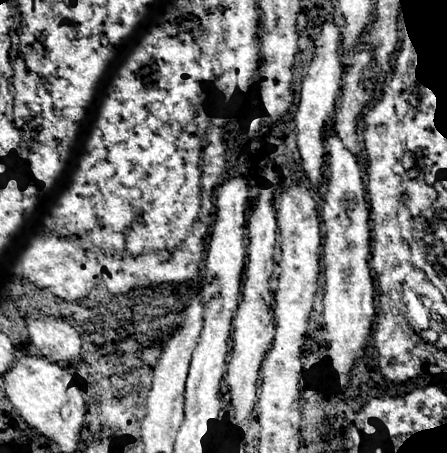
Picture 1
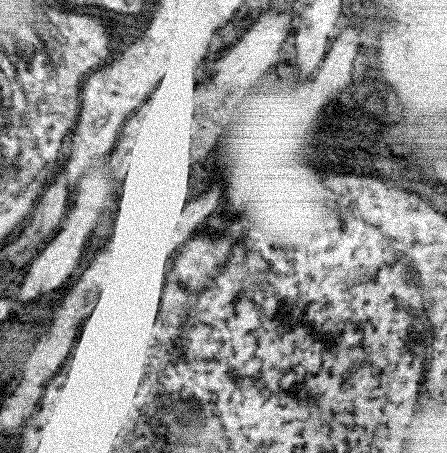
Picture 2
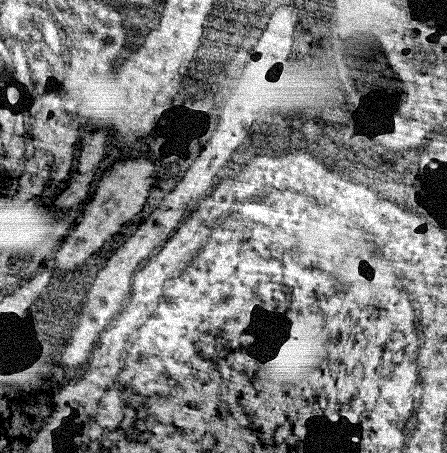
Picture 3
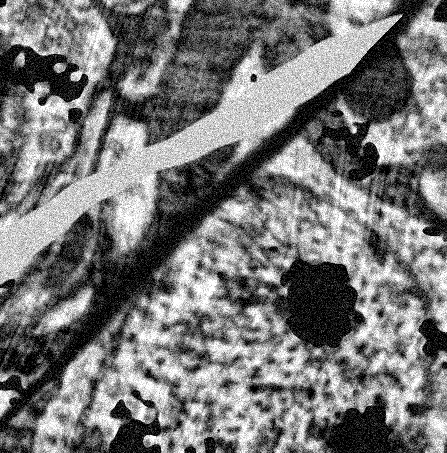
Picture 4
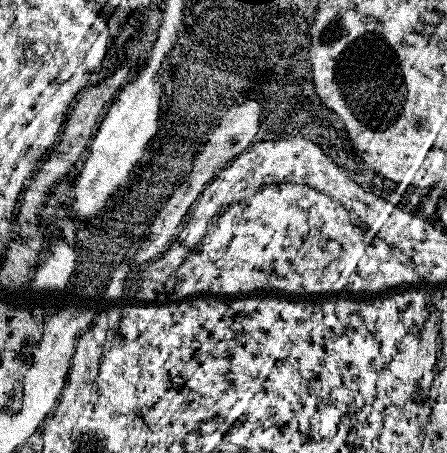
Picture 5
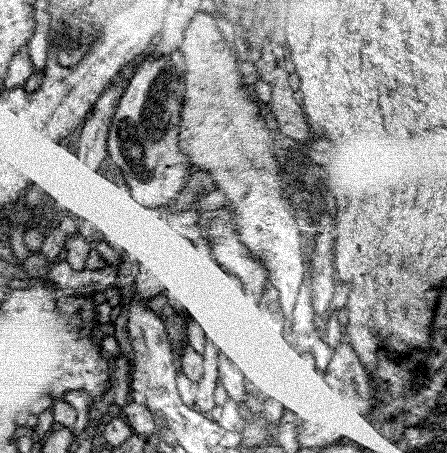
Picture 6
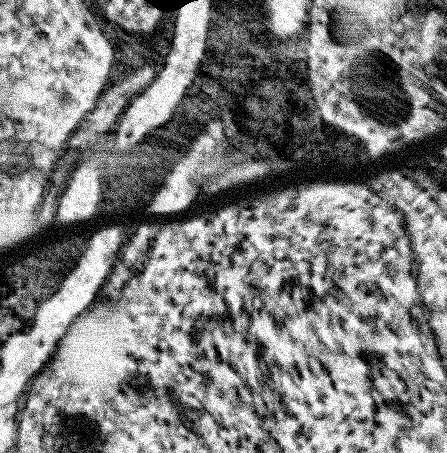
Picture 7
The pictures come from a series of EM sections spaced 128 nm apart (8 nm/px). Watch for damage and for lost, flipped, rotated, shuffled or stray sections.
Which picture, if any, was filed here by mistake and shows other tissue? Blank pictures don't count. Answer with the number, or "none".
6

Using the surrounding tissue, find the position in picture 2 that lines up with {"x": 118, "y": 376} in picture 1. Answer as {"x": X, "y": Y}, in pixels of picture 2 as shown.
{"x": 397, "y": 124}

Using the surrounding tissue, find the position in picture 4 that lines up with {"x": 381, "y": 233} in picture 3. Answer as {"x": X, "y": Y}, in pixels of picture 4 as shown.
{"x": 385, "y": 241}

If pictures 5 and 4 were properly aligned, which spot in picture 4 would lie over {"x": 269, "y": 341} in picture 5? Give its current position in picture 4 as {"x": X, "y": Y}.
{"x": 274, "y": 361}

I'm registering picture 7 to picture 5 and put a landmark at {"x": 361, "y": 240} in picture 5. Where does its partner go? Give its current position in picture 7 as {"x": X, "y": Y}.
{"x": 345, "y": 196}

